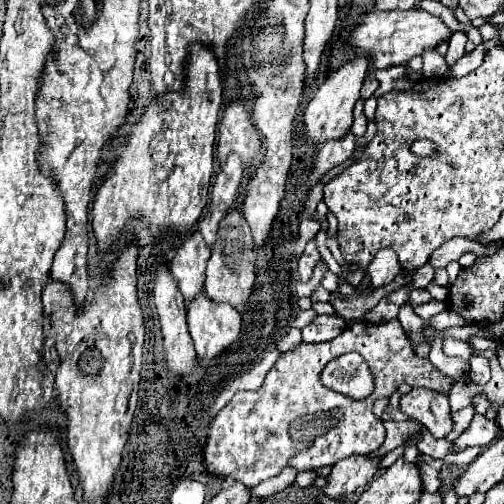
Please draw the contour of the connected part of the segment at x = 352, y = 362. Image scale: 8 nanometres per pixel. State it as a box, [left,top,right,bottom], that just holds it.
[321,352,375,401]

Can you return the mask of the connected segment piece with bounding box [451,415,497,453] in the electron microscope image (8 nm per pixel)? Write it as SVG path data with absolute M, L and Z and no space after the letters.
M475 415L471 425L453 441L451 453L459 453L459 451L473 447L473 445L485 447L495 439L495 433L497 433L495 421L489 421L485 415Z

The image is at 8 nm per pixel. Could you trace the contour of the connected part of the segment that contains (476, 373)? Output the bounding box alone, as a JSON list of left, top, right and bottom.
[469,357,489,385]

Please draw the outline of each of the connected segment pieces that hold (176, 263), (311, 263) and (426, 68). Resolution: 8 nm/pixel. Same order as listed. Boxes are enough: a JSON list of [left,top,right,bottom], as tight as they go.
[[171,231,211,301],[297,239,321,281],[422,49,448,79]]

